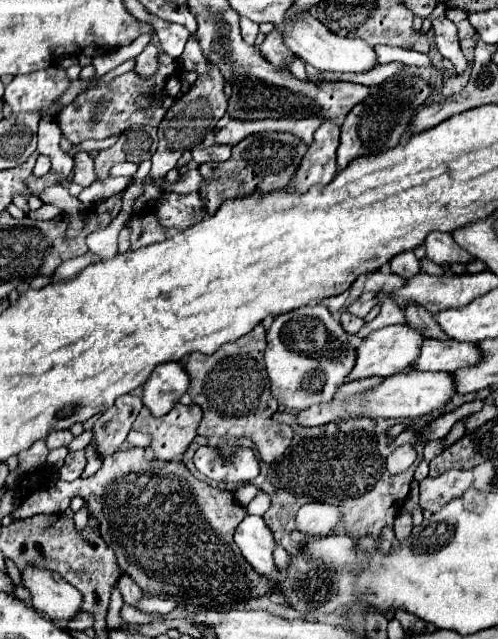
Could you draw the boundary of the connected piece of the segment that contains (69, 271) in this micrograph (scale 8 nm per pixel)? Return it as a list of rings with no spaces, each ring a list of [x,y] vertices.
[[[85,253],[85,255],[81,255],[81,257],[67,259],[67,261],[63,261],[63,263],[55,269],[55,273],[51,275],[51,283],[69,281],[69,279],[73,279],[81,269],[85,269],[87,265],[97,263],[97,261],[99,261],[99,257],[97,257],[97,255],[93,255],[93,253]]]

